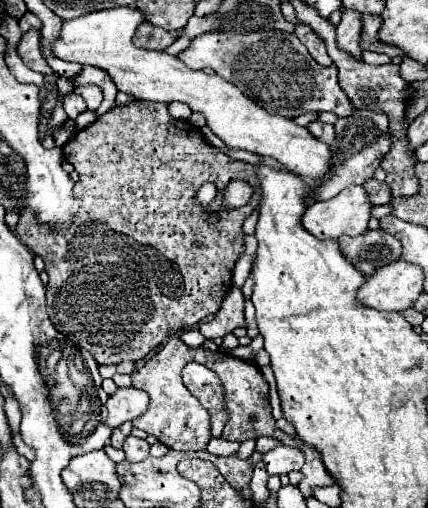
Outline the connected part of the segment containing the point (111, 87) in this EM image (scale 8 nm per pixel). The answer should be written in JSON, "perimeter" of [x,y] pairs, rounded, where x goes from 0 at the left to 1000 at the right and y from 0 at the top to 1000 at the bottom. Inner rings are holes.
{"perimeter":[[[194,132],[189,144],[180,144],[171,156],[161,156],[171,163],[171,171],[185,171],[185,167],[203,167],[203,163],[217,163],[217,167],[231,167],[241,175],[241,203],[231,207],[231,226],[250,222],[255,215],[269,211],[269,183],[273,183],[273,171],[259,156],[259,148],[250,148],[250,140],[241,136],[227,136],[227,132]]]}

